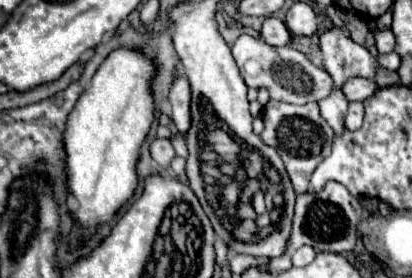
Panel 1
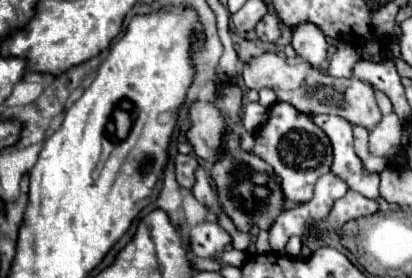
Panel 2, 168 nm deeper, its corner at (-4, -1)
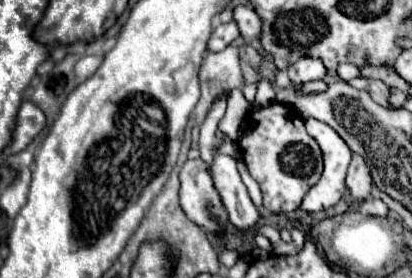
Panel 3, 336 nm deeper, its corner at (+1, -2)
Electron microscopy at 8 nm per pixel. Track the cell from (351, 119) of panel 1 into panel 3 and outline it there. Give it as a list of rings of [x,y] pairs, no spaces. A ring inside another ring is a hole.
[[[353,154],[353,162],[349,166],[345,184],[355,202],[363,202],[369,196],[373,182],[371,182],[371,176],[369,176],[369,170],[367,170],[363,158],[359,158],[357,154]]]

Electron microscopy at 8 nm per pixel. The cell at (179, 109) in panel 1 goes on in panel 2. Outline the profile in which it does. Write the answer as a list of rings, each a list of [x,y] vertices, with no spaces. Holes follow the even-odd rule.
[[[196,99],[188,107],[188,119],[190,129],[186,131],[186,139],[192,145],[194,153],[206,163],[216,161],[220,151],[220,137],[226,129],[224,117],[212,103]]]

